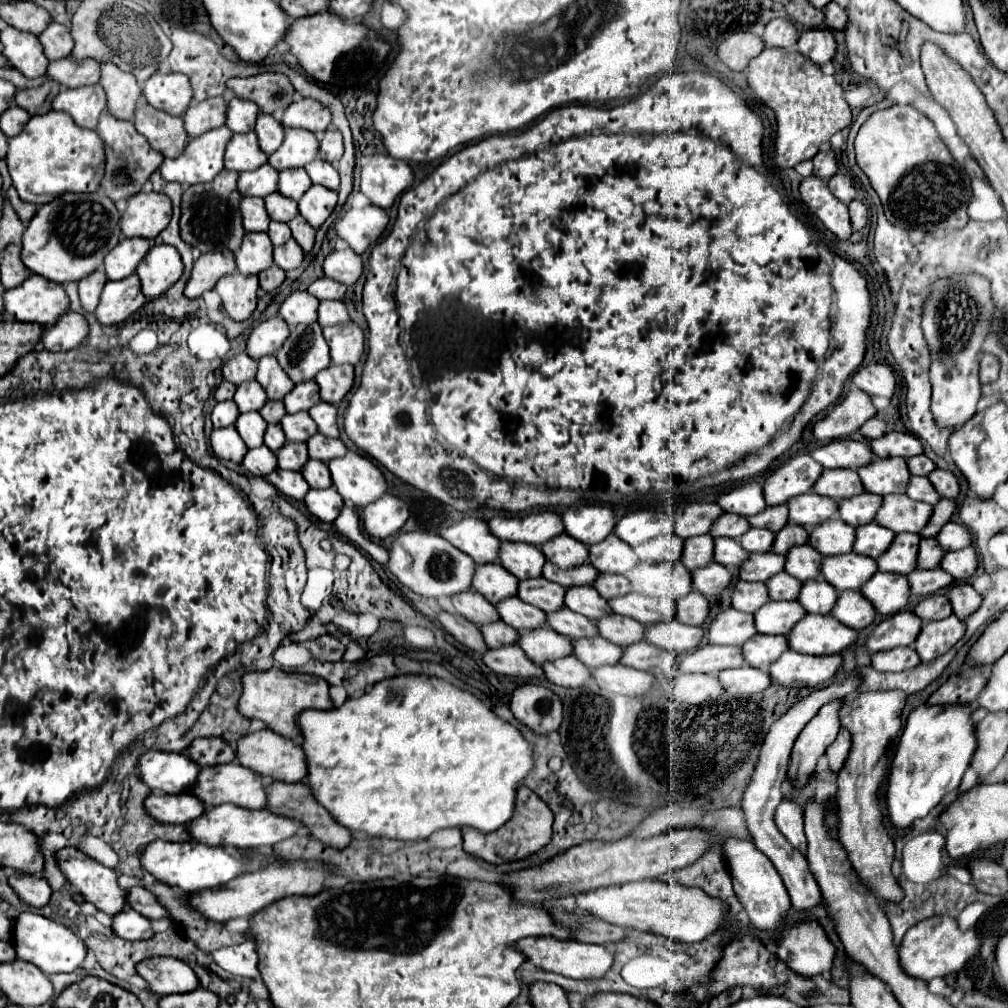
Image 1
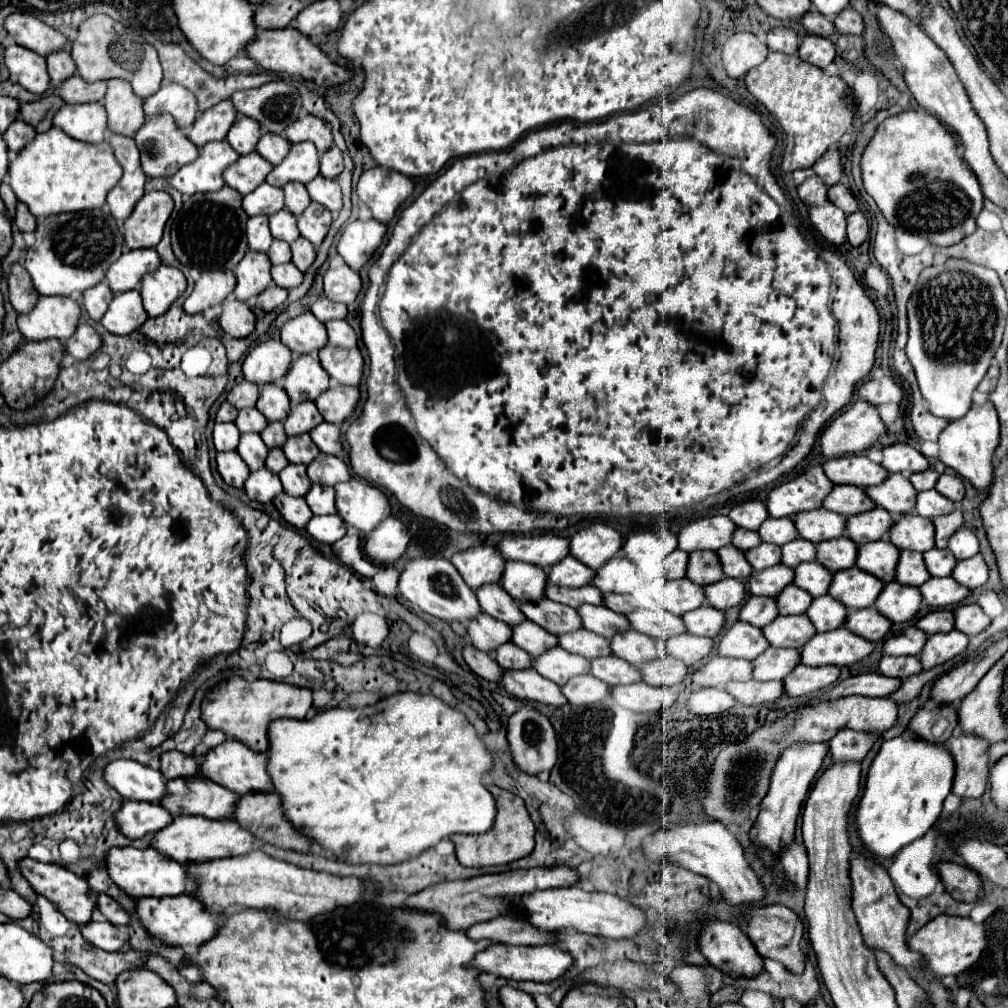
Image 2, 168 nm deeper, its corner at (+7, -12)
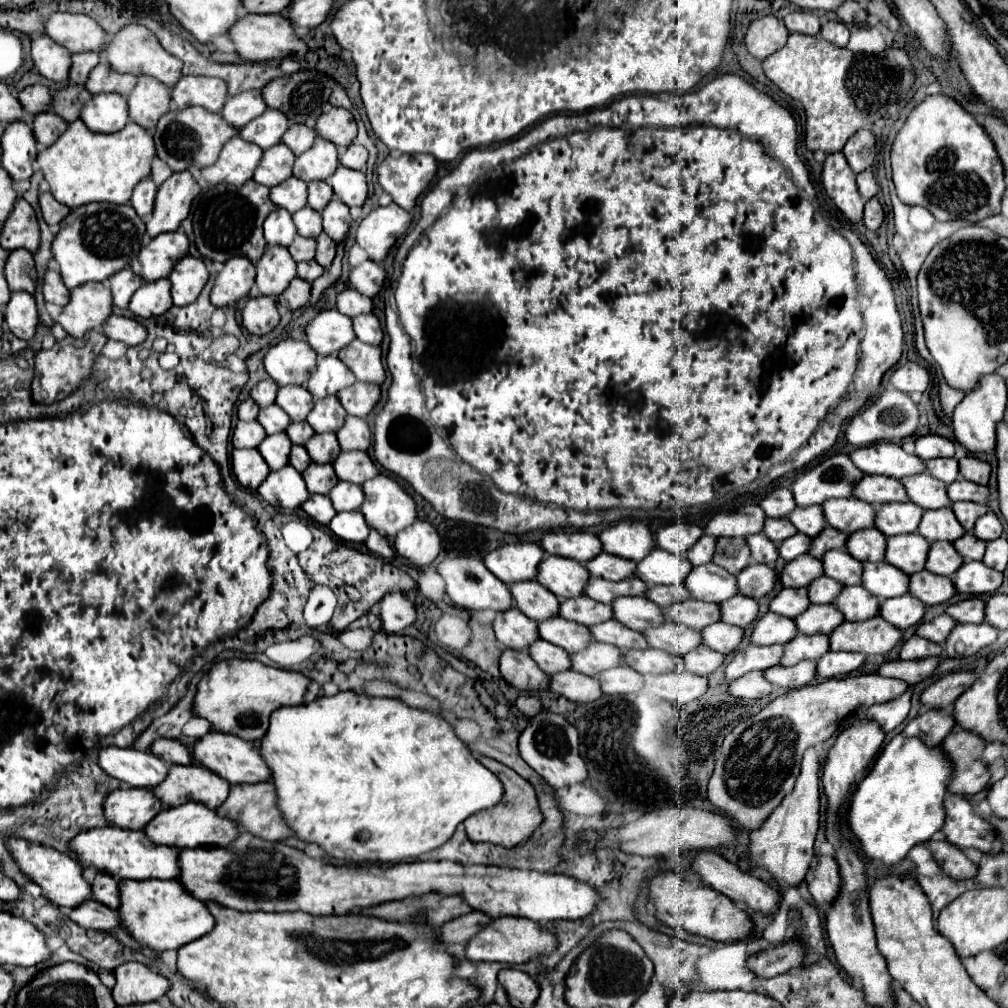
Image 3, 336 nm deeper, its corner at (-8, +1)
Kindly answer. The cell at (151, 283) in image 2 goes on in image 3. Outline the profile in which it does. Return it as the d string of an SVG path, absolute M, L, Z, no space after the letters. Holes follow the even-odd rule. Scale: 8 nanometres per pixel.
M184 256L182 260L176 262L172 268L168 280L172 282L172 300L176 306L190 304L196 300L204 284L208 282L208 268L202 258L194 256Z

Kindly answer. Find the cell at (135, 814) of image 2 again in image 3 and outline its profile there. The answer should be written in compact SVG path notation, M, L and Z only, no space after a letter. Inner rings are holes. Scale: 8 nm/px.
M144 788L110 792L104 802L104 812L110 824L130 830L144 830L146 824L162 812L162 808L162 802L152 794L152 790Z

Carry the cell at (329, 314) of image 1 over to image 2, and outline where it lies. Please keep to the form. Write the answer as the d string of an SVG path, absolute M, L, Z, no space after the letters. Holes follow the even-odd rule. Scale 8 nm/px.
M333 319L333 321L327 321L325 327L327 327L327 335L329 335L331 345L345 347L345 349L357 347L357 335L355 335L353 327L347 321Z

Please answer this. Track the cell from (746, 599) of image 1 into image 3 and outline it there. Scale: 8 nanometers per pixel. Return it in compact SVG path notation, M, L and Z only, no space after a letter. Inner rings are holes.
M782 588L770 602L770 610L786 618L796 618L808 606L810 600L806 588Z

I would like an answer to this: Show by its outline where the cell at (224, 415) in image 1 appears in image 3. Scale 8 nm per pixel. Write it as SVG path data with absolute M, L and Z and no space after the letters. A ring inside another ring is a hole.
M238 420L234 434L232 434L232 444L234 448L256 448L260 444L260 440L264 440L266 432L264 428L260 428L260 424L256 420L252 422L244 422Z

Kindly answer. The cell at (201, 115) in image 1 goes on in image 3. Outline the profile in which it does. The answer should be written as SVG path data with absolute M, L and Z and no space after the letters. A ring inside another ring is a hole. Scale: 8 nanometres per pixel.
M248 90L248 92L242 92L242 94L228 98L224 108L220 110L220 116L230 126L240 130L244 124L248 124L250 120L260 116L260 112L264 112L264 110L266 110L266 104L262 100L260 90Z

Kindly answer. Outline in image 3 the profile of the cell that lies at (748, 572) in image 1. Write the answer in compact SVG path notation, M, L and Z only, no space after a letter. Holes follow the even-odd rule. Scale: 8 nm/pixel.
M802 554L794 558L792 562L786 562L784 570L780 572L780 582L786 588L806 588L814 576L824 574L824 568L818 558L812 558L808 554Z

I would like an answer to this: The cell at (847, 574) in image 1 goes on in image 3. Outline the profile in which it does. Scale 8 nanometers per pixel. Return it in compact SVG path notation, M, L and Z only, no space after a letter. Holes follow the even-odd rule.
M864 562L862 586L878 600L886 600L908 592L908 576L888 562Z

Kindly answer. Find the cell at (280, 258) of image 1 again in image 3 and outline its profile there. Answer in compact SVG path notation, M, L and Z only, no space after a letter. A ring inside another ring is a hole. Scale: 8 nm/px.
M308 260L308 262L298 262L298 278L304 278L306 282L316 280L318 276L322 276L324 268L316 262L316 260Z

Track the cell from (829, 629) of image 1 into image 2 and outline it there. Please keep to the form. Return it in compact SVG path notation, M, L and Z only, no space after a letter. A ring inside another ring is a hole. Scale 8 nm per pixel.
M845 627L835 631L817 633L803 649L801 649L801 663L819 667L819 665L853 665L865 659L873 651L873 643L865 641L863 637L851 633Z

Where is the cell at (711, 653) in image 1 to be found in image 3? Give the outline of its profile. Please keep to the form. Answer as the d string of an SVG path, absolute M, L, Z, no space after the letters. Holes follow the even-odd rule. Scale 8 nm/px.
M746 646L744 650L736 652L734 658L726 664L726 680L734 680L744 676L750 670L766 670L776 666L782 656L782 646Z

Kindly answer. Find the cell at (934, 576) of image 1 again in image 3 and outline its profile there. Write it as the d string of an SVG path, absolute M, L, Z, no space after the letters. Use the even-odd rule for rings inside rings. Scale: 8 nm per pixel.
M964 562L952 576L956 592L962 594L992 594L1002 584L1002 574L982 562Z

